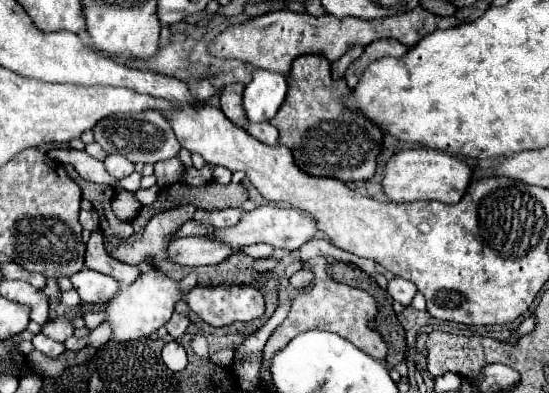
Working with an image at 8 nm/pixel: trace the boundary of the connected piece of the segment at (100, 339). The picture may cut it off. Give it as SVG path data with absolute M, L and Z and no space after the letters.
M105 321L105 323L101 323L97 329L93 329L91 331L91 335L89 335L89 345L93 345L93 347L101 347L101 345L105 345L107 341L109 341L109 337L111 337L111 325Z

